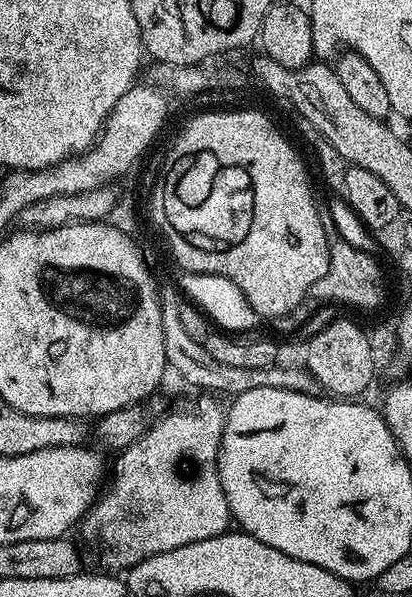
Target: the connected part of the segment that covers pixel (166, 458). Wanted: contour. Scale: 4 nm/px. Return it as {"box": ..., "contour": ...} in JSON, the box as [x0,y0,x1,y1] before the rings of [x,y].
{"box":[80,393,232,573],"contour":[[[202,393],[197,396],[195,403],[190,403],[187,407],[182,407],[179,411],[167,410],[158,422],[151,425],[137,441],[128,445],[123,451],[117,452],[115,463],[112,463],[112,474],[105,484],[104,490],[95,498],[94,504],[89,507],[86,515],[83,516],[80,530],[82,530],[82,539],[98,554],[98,559],[103,563],[103,568],[111,572],[118,573],[118,570],[129,569],[136,566],[140,561],[152,557],[156,553],[168,553],[172,549],[180,549],[180,545],[192,545],[196,541],[208,541],[208,537],[225,535],[232,527],[232,516],[228,497],[224,493],[224,485],[218,476],[218,452],[222,450],[222,434],[226,424],[226,411],[221,407],[219,400],[213,394]]]}

